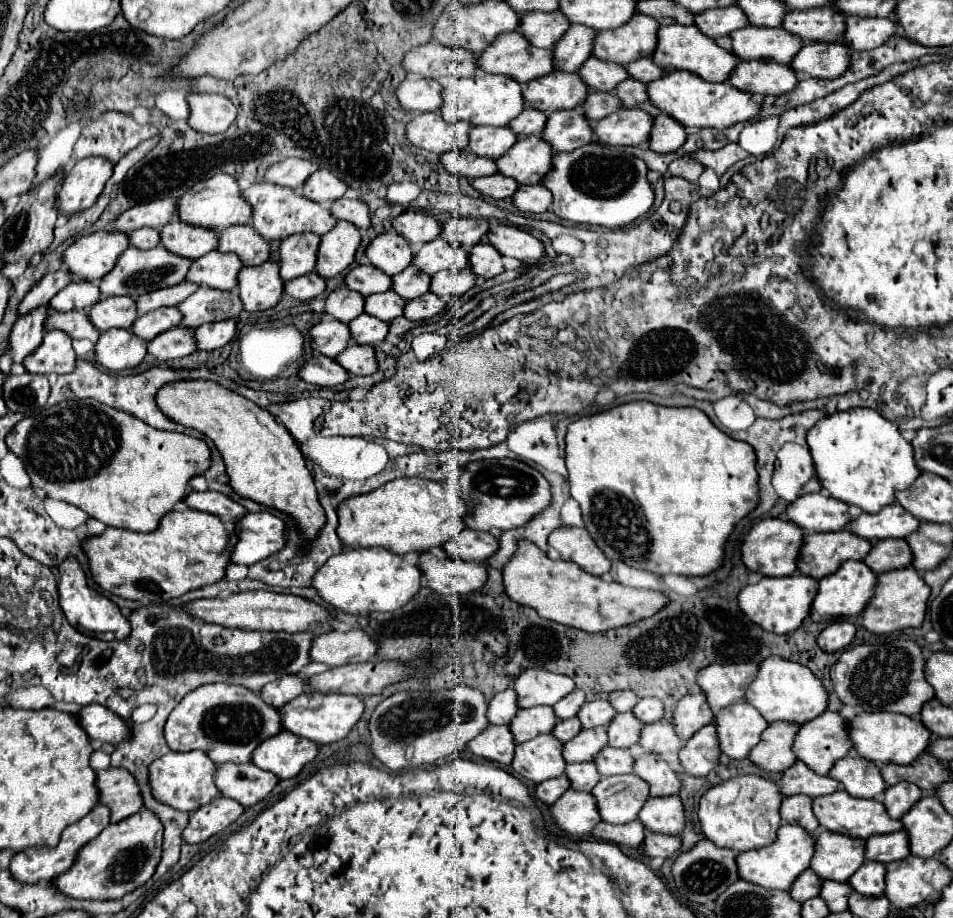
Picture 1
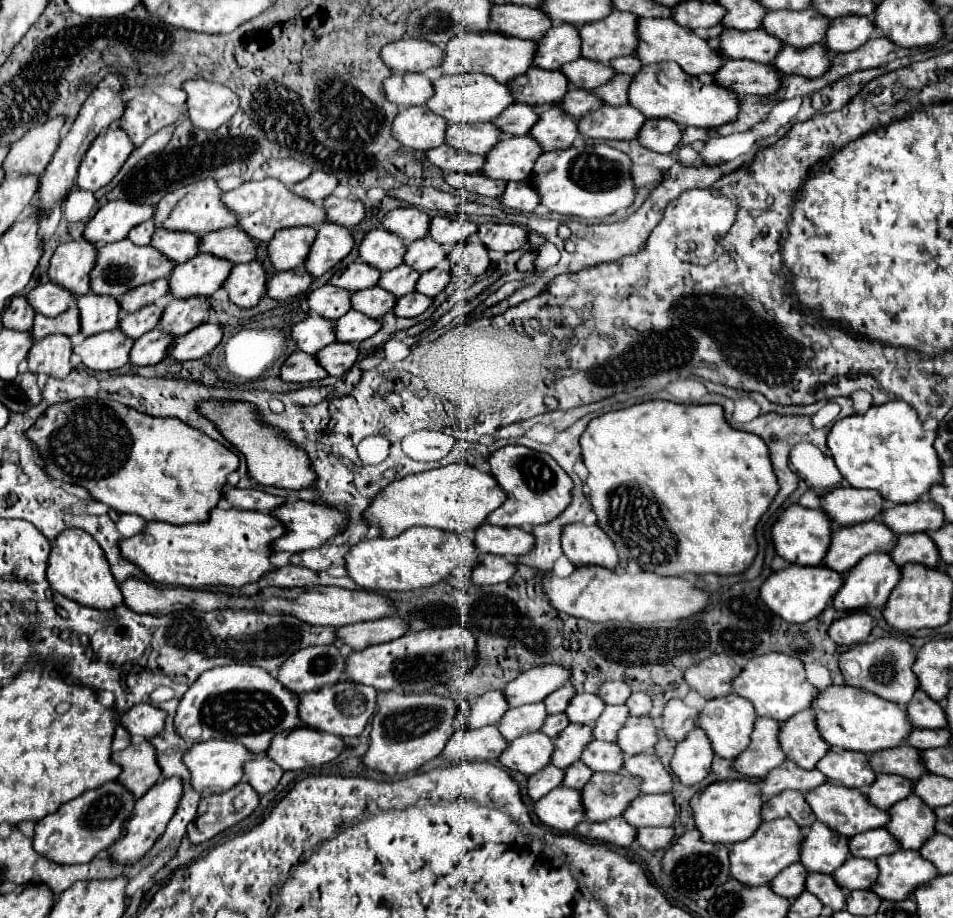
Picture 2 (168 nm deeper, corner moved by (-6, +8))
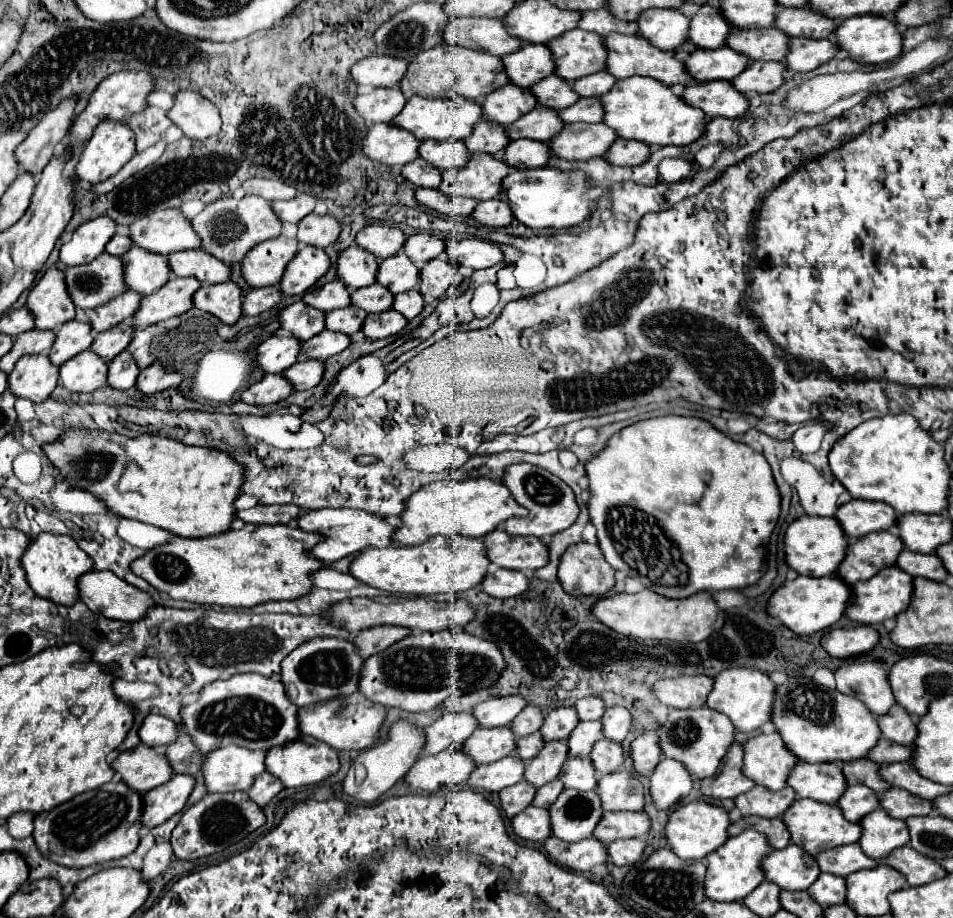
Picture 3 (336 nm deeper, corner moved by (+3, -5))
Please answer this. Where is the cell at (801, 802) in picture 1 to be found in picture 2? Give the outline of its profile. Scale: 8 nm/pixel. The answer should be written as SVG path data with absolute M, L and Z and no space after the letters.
M781 792L767 800L761 808L761 820L775 820L775 818L793 818L799 828L807 828L815 822L813 812L809 810L809 804L805 802L805 796L801 792Z

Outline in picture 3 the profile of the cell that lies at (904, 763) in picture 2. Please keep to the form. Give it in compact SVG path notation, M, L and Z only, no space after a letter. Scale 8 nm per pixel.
M858 759L858 761L848 761L844 763L844 775L848 779L848 785L866 785L872 791L876 791L878 795L884 795L884 791L888 791L892 785L884 783L884 779L880 779L880 763L874 763L870 759Z

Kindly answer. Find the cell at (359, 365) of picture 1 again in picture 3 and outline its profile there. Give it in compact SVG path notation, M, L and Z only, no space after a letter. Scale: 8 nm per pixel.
M306 359L306 361L296 363L288 371L284 371L282 375L294 385L296 391L304 391L304 389L316 387L322 381L324 371L326 371L326 367L324 367L322 361L318 361L318 359Z

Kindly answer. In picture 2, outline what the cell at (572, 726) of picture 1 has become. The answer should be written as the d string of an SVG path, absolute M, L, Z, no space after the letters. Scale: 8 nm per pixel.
M553 714L553 716L547 716L545 718L545 724L543 724L543 734L547 734L549 738L557 738L557 734L569 724L569 720L565 718L565 714Z

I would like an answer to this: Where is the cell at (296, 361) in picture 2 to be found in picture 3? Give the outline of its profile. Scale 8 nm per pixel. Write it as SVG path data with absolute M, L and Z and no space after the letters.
M276 373L276 375L264 375L262 381L250 385L240 399L250 405L270 405L270 403L284 401L286 397L290 397L290 393L292 387L288 387L288 379Z

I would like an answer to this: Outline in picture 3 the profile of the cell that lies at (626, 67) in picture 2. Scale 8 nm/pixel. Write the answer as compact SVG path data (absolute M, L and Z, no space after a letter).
M600 71L600 73L592 73L588 77L582 77L582 79L574 81L572 87L578 95L592 97L592 95L608 93L616 83L618 83L618 79L614 75L610 75L608 71Z

